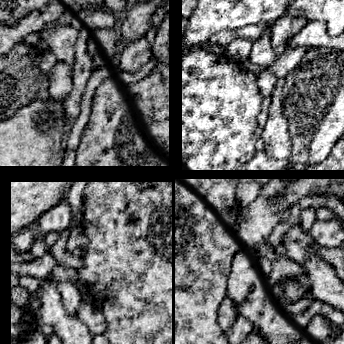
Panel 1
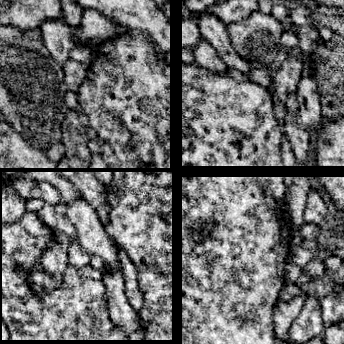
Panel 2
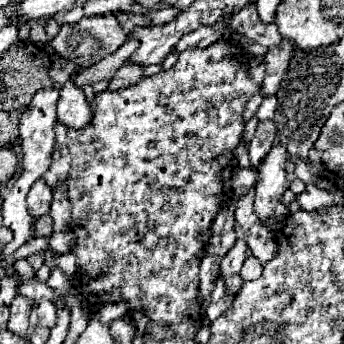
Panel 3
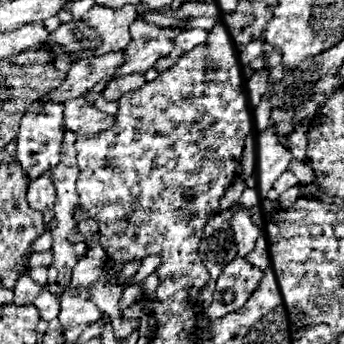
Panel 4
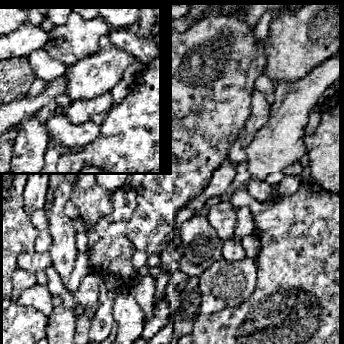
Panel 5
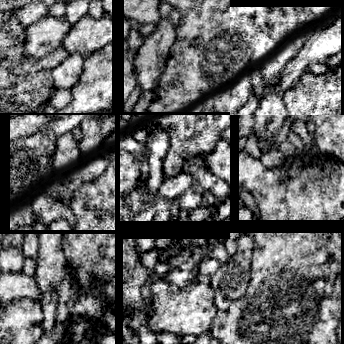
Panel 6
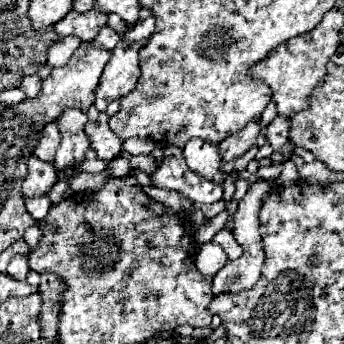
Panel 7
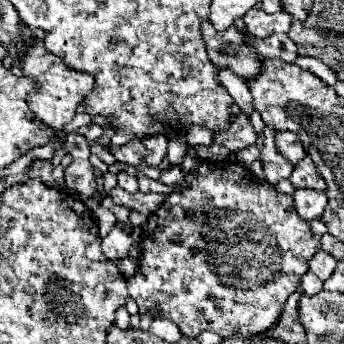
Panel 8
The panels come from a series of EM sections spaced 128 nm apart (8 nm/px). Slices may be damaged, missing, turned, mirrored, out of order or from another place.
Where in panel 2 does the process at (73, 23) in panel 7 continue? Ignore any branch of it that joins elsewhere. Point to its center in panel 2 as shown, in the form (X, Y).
(256, 39)

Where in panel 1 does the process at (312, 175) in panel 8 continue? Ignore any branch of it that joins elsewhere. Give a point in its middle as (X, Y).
(59, 219)

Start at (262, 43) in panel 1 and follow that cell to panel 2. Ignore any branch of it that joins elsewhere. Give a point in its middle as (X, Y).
(71, 12)

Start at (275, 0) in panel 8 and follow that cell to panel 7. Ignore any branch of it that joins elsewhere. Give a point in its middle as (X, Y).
(86, 1)

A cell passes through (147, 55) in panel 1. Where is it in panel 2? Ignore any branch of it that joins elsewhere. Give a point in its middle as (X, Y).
(204, 57)

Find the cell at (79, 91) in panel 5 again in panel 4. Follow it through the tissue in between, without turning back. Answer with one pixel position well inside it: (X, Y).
(149, 43)

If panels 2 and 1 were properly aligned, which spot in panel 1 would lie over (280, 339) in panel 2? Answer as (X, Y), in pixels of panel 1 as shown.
(88, 341)

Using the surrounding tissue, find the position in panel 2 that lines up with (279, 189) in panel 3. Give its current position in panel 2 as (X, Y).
(65, 185)

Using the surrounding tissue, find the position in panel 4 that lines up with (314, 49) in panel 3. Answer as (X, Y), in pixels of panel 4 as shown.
(306, 51)

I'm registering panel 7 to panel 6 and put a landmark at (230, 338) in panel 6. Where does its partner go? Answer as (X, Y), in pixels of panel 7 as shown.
(236, 341)

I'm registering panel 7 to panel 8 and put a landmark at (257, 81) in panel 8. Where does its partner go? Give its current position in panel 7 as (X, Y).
(86, 81)

